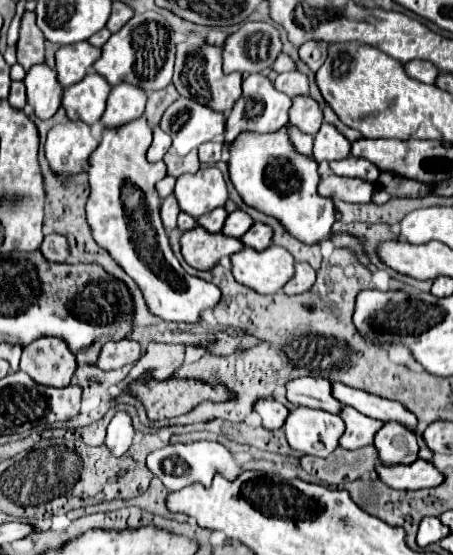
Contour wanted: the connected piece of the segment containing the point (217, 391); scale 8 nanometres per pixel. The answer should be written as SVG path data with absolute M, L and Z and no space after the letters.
M144 373L140 379L134 379L132 383L128 383L128 387L124 389L124 393L132 395L134 399L138 399L144 405L148 419L152 419L152 421L186 415L186 413L190 413L190 409L194 409L202 401L214 401L214 403L232 401L232 391L224 383L210 385L210 383L202 383L200 379L168 377L168 379L162 379L162 381L158 381L158 383L152 385L152 377L148 373Z

